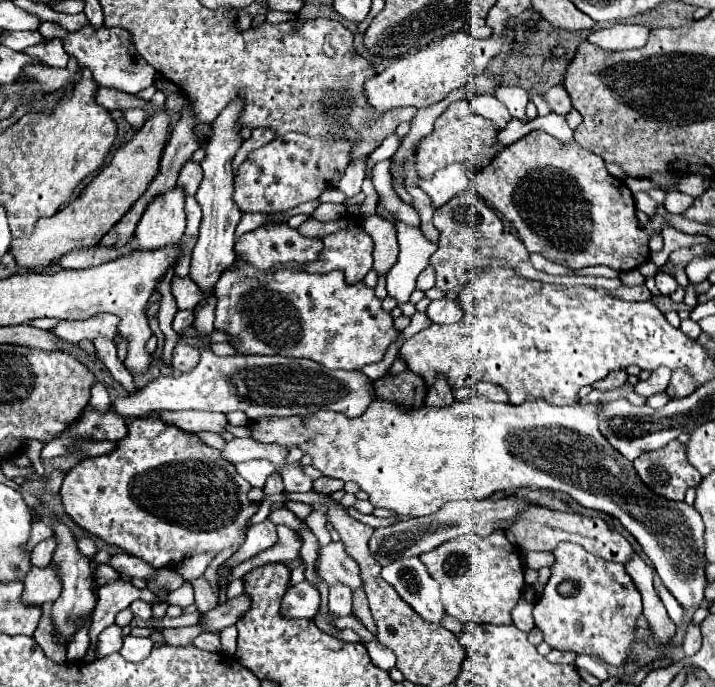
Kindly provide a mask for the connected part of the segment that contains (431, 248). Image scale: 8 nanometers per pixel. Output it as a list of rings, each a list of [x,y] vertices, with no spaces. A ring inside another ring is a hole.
[[[398,221],[396,229],[400,255],[396,265],[386,275],[386,291],[398,301],[398,305],[402,305],[414,291],[416,277],[428,265],[428,259],[436,251],[436,245],[430,243],[418,227],[408,227],[406,223]]]

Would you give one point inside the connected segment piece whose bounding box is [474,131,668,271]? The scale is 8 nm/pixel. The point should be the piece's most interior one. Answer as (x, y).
(564, 204)

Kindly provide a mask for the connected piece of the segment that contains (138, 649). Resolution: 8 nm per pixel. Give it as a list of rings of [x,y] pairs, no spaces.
[[[127,635],[124,637],[120,655],[130,662],[140,662],[146,659],[152,651],[154,641],[148,637],[136,637],[134,635]]]

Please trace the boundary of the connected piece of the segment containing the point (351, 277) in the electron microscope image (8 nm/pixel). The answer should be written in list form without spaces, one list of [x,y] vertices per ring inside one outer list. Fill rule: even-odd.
[[[346,215],[344,221],[346,221],[346,227],[344,227],[344,229],[340,229],[340,231],[336,231],[336,233],[330,233],[330,235],[322,237],[324,249],[322,249],[322,253],[318,253],[318,259],[316,259],[316,261],[304,263],[304,265],[286,263],[286,267],[310,271],[310,273],[324,273],[324,271],[334,271],[334,269],[338,269],[338,271],[344,273],[348,285],[354,285],[354,283],[362,281],[364,275],[372,269],[372,249],[374,249],[374,247],[372,247],[372,237],[364,231],[360,217]]]

